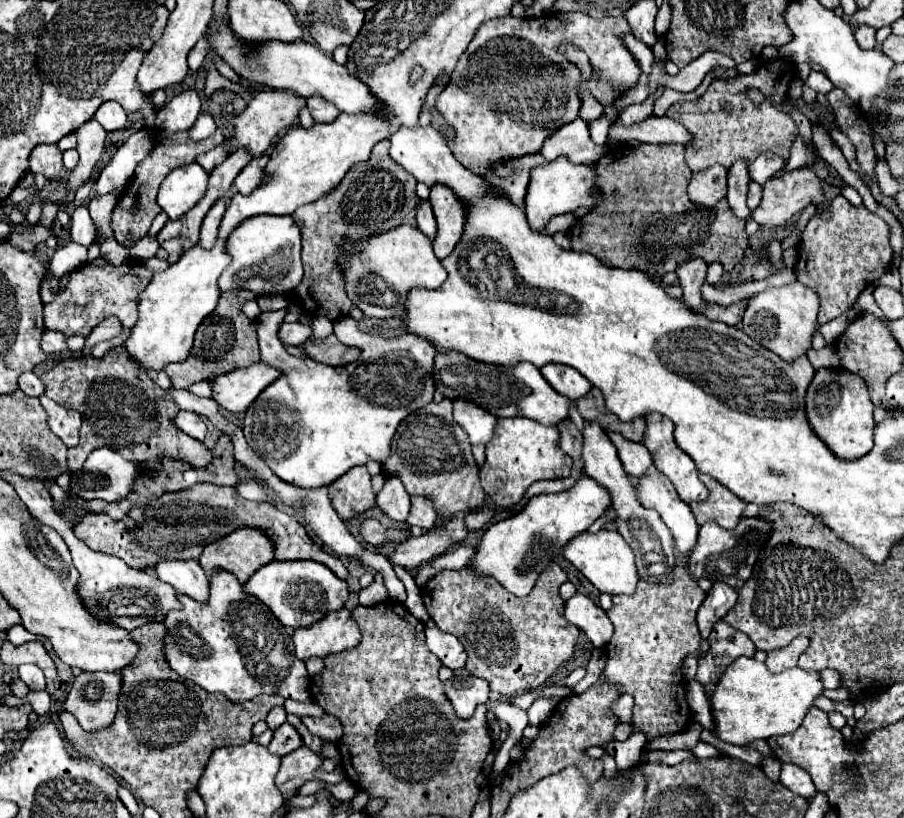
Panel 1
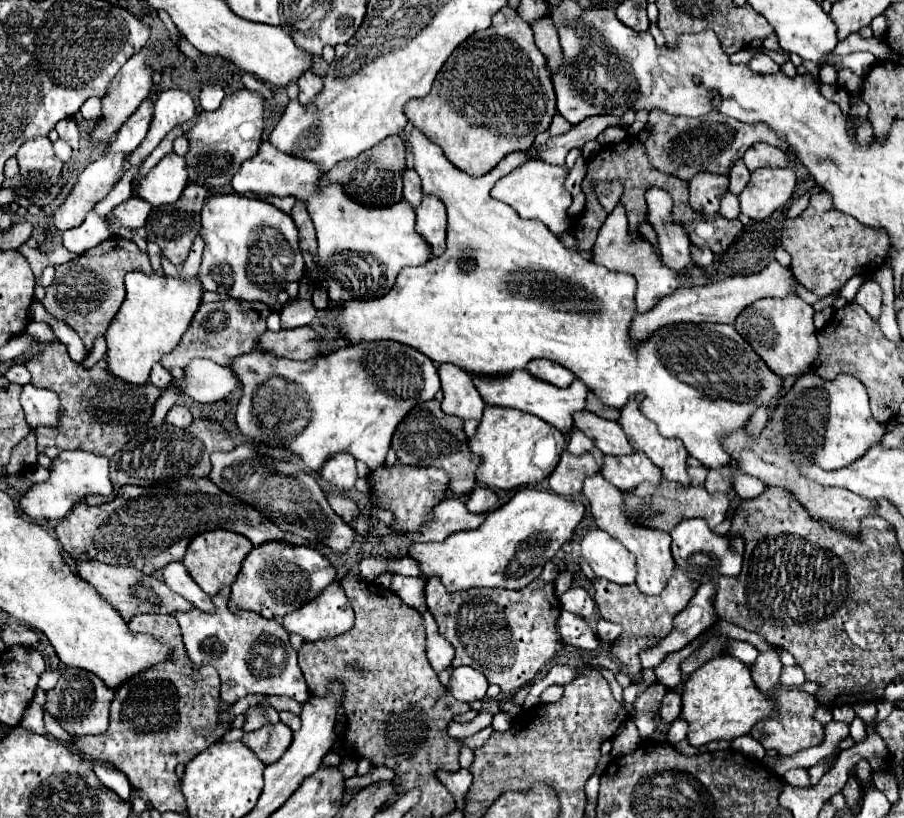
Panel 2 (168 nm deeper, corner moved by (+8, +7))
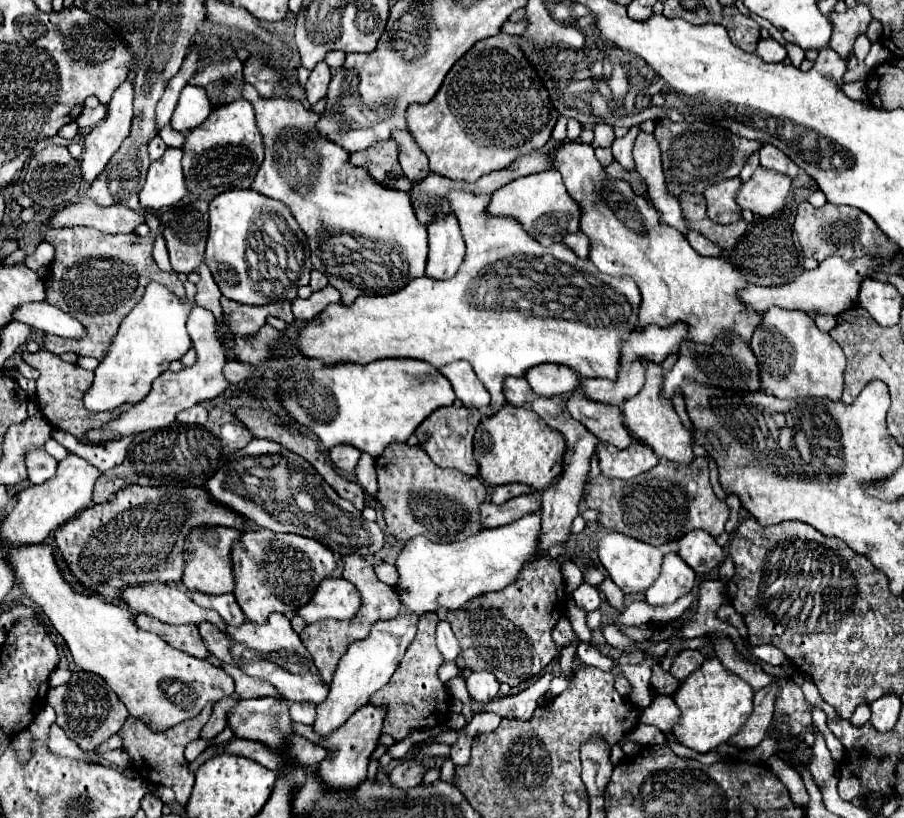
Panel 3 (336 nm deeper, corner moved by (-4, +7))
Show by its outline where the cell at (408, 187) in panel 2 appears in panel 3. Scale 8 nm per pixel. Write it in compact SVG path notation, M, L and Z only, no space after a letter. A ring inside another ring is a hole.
M395 130L391 138L399 144L399 162L405 176L411 182L421 182L429 174L429 162L423 150L419 150L415 138L411 138L409 132L401 132L401 130Z

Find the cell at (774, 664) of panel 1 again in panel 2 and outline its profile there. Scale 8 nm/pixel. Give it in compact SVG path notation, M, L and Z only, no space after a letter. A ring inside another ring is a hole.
M767 650L761 652L757 662L753 664L751 676L755 680L755 686L759 690L773 690L779 682L779 674L781 674L781 660L779 660L779 650Z

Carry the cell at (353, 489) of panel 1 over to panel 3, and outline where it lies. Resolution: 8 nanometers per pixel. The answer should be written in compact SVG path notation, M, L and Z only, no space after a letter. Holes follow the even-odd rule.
M339 444L335 448L329 450L329 458L333 462L333 466L349 476L355 474L357 470L357 464L359 464L359 458L361 458L361 452L349 444Z

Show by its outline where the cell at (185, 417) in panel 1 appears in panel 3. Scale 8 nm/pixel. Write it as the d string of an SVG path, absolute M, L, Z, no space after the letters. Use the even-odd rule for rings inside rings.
M195 404L189 410L183 410L177 414L177 420L183 424L205 424L207 420L207 410L201 404Z

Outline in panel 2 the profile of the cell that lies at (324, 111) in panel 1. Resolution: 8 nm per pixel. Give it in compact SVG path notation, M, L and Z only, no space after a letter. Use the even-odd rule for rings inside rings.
M305 70L299 78L299 102L309 104L309 100L321 92L321 88L323 88L323 78L313 70Z

